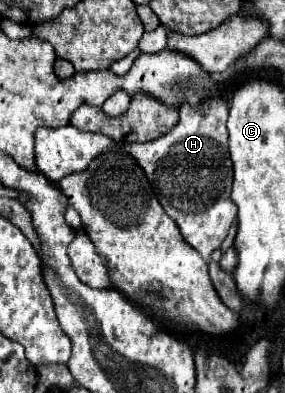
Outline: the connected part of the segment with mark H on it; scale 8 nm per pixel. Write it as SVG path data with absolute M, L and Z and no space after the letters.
M208 99L200 107L184 105L184 109L180 109L180 121L170 133L150 143L134 143L120 147L124 155L132 155L132 159L138 161L150 185L154 187L156 195L160 197L164 211L176 221L184 241L190 247L194 247L204 261L210 261L210 253L220 247L220 243L228 235L230 225L236 219L236 205L228 199L232 189L232 161L228 155L226 117L228 117L228 105L224 99Z

